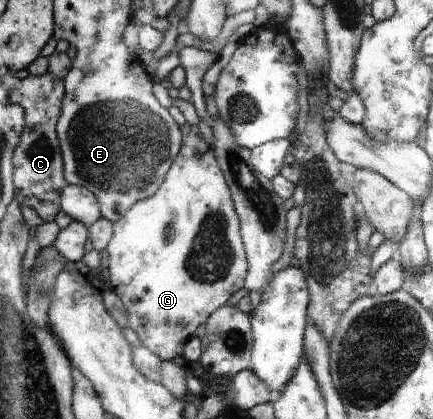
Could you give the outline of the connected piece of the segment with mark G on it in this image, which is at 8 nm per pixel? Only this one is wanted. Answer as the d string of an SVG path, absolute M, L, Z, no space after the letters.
M186 123L182 126L182 132L185 137L185 143L183 144L183 156L179 156L179 160L173 160L169 172L167 172L167 178L163 180L163 184L159 186L159 190L155 192L155 196L147 198L147 200L141 200L136 204L133 204L129 211L119 220L114 223L114 232L106 247L109 253L109 284L113 284L113 291L117 294L117 297L125 304L127 312L129 312L129 326L135 330L135 334L141 338L141 342L151 350L153 355L156 355L162 362L171 361L177 356L181 356L181 352L185 350L185 342L191 340L193 332L201 326L201 324L207 323L207 318L210 318L216 311L218 311L227 300L229 300L229 286L231 286L231 294L237 292L239 288L243 288L243 278L245 278L245 252L243 252L244 244L241 244L241 236L239 236L239 220L237 216L237 210L234 208L233 194L230 193L230 188L225 184L223 180L222 168L219 168L217 164L218 160L215 160L216 154L212 151L210 146L201 137L197 126L191 126Z

